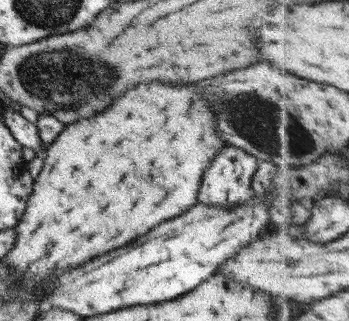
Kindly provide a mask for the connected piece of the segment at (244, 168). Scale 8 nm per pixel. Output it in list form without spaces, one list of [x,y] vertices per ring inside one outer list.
[[[225,147],[219,155],[215,155],[207,171],[203,171],[196,201],[203,205],[218,205],[219,207],[232,207],[232,205],[242,205],[250,201],[253,196],[250,179],[255,173],[257,164],[258,161],[246,151],[241,151],[237,147]]]

